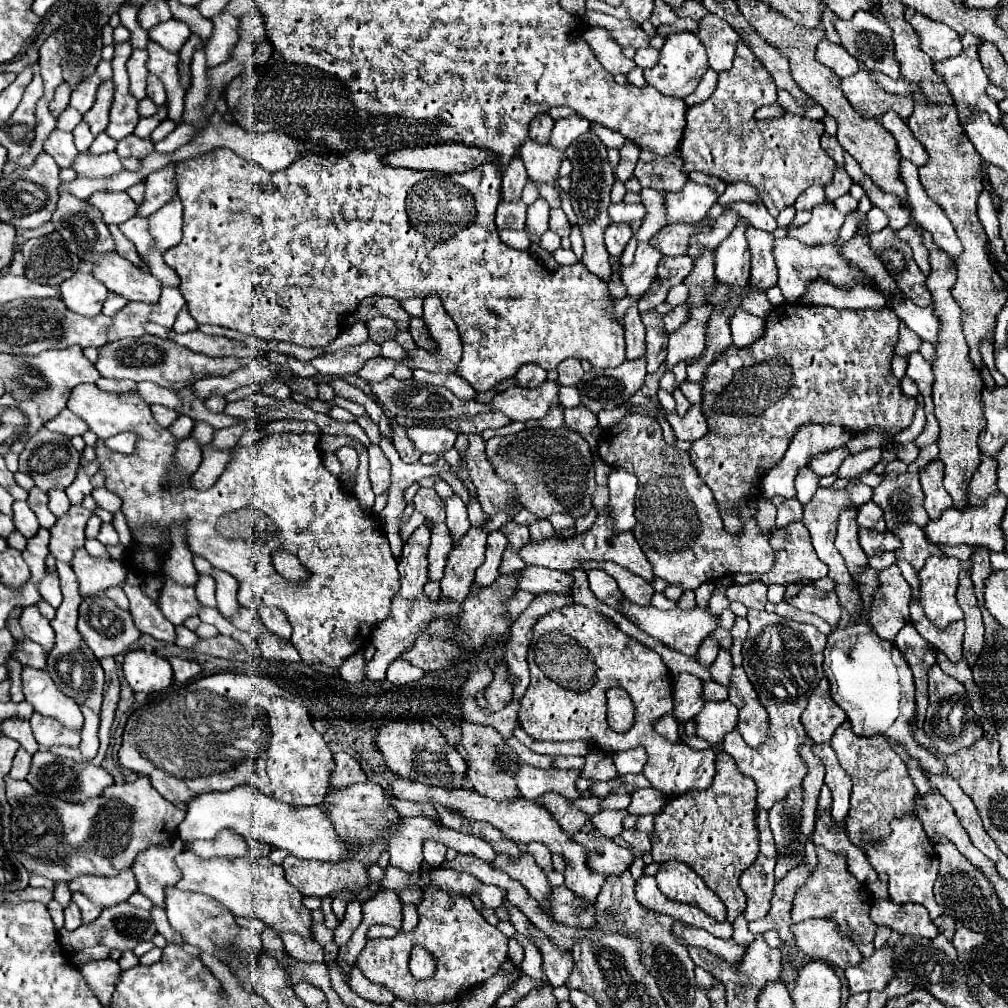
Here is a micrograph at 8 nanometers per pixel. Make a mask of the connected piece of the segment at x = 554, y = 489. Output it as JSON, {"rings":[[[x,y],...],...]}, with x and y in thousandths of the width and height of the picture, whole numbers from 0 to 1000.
{"rings":[[[563,423],[551,427],[523,425],[509,433],[487,435],[481,448],[491,468],[499,476],[505,476],[513,482],[513,488],[517,490],[517,500],[535,516],[541,516],[551,508],[576,514],[588,504],[588,454],[582,437],[574,429]]]}

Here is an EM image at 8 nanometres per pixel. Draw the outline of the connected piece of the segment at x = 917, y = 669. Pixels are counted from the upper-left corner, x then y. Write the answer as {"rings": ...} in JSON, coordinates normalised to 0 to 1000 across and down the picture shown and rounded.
{"rings":[[[900,619],[888,633],[888,641],[896,647],[896,651],[902,657],[902,663],[908,671],[908,683],[910,683],[910,720],[914,722],[918,716],[918,704],[920,704],[920,665],[928,659],[928,643],[922,641],[918,633],[908,627],[904,619]]]}

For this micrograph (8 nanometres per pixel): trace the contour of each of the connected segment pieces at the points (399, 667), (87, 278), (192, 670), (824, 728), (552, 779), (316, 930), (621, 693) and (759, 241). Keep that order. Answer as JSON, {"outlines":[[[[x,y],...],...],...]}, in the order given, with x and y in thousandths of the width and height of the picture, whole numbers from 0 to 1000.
{"outlines":[[[[394,653],[386,661],[386,675],[384,677],[390,677],[390,679],[406,679],[406,677],[416,675],[420,669],[422,667],[418,663],[410,661],[408,657],[404,657],[400,653]]],[[[74,270],[72,276],[61,280],[59,286],[61,286],[61,294],[63,294],[63,300],[66,302],[66,306],[70,306],[72,310],[86,313],[86,315],[100,312],[102,300],[108,290],[88,270]]],[[[168,653],[172,667],[174,667],[174,675],[180,679],[186,679],[189,675],[193,675],[199,667],[199,661],[195,657],[189,655],[182,655],[182,653]]],[[[816,673],[813,681],[807,685],[801,702],[795,708],[795,718],[801,728],[809,734],[809,738],[824,736],[826,726],[836,718],[838,706],[828,698],[822,685],[822,675]]],[[[517,758],[513,766],[513,780],[517,784],[517,790],[533,794],[539,786],[553,786],[561,790],[563,794],[574,792],[574,786],[570,782],[570,776],[574,772],[572,764],[537,764],[523,758]]],[[[311,917],[311,931],[318,937],[318,938],[322,938],[322,937],[326,937],[326,935],[330,935],[330,923],[326,923],[326,921],[322,921],[320,917]]],[[[606,683],[602,687],[604,702],[602,716],[610,726],[622,726],[622,718],[628,718],[628,696],[618,683]]],[[[741,224],[739,228],[743,250],[745,250],[745,276],[743,284],[751,286],[755,290],[761,290],[771,282],[771,264],[767,258],[767,232],[749,228],[747,224]]]]}

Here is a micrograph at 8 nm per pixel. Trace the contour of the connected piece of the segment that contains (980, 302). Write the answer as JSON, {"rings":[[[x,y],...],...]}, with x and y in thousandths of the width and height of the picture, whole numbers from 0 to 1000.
{"rings":[[[910,95],[908,99],[908,111],[902,117],[900,125],[904,127],[906,135],[918,145],[922,153],[922,163],[918,167],[912,167],[912,177],[922,192],[924,198],[928,198],[941,218],[947,224],[947,230],[955,242],[955,250],[949,256],[943,256],[947,268],[949,268],[949,280],[943,286],[943,292],[947,300],[953,304],[953,323],[955,331],[961,343],[961,353],[969,365],[975,363],[973,351],[971,351],[971,339],[975,335],[985,335],[987,315],[997,304],[997,278],[989,272],[987,264],[981,258],[981,238],[975,228],[975,222],[969,216],[969,196],[975,188],[973,183],[973,157],[969,155],[969,149],[957,135],[957,129],[953,129],[949,107],[918,107]]]}

